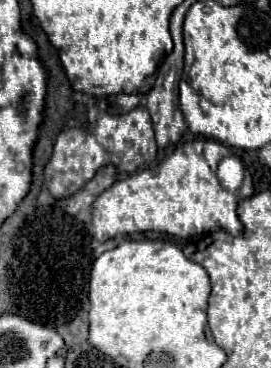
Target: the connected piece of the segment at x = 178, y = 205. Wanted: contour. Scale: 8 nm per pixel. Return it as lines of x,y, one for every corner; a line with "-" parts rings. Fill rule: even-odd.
191,140
179,144
175,152
171,152
157,166
121,178
111,188
107,188
95,200
89,232
99,242
115,238
117,234
121,236
129,232
147,230
165,232
179,238
199,236
213,230
225,230
227,234
233,236
241,234
243,226
241,220
237,218
237,204
245,198
251,198
255,188
249,172
245,174
239,198
237,194
221,188
215,172
219,160
225,158
227,154
231,154
231,148
223,146
217,140

